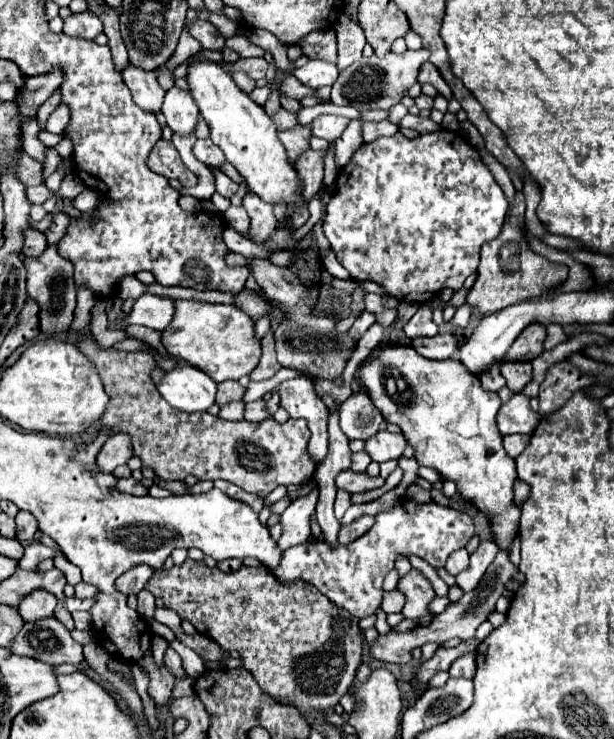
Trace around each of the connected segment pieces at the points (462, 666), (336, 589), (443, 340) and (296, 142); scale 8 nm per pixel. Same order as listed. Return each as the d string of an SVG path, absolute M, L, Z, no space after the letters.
M463 655L459 657L451 669L449 669L449 675L451 677L465 677L465 679L473 679L475 677L475 669L477 669L477 663L475 663L475 655Z
M403 497L393 507L393 511L379 513L375 517L373 529L369 529L357 541L337 547L331 547L325 541L291 547L285 551L281 565L273 569L273 573L281 581L303 579L311 583L335 605L343 607L353 617L363 619L373 615L375 609L379 609L383 595L381 585L385 575L393 569L393 561L397 555L419 555L437 569L445 565L447 557L453 551L465 547L473 533L473 519L465 511L443 507L437 503L421 505Z
M439 333L435 337L415 337L411 345L427 359L451 359L459 349L459 343L451 333Z
M303 125L303 127L297 127L297 129L289 129L285 133L279 133L279 141L283 143L287 157L293 165L295 165L297 157L301 157L301 153L311 149L311 145L309 145L311 135L313 135L311 125Z

